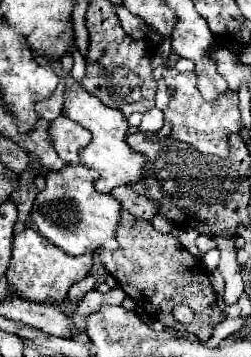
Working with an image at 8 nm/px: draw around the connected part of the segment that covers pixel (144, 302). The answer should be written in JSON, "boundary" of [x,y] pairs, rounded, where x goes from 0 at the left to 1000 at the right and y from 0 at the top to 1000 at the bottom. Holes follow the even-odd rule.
{"boundary":[[[514,597],[482,602],[482,630],[466,636],[466,703],[434,697],[386,697],[394,725],[442,770],[474,787],[474,804],[538,843],[554,843],[554,860],[570,860],[594,882],[625,888],[649,910],[673,910],[713,927],[753,927],[793,944],[793,955],[825,955],[841,944],[849,905],[873,905],[888,894],[888,871],[865,866],[865,826],[841,804],[825,754],[809,748],[801,725],[777,725],[745,697],[721,692],[721,681],[681,664],[673,653],[633,653],[610,641],[610,630],[578,613],[538,619]],[[729,849],[753,854],[777,871],[777,894],[761,910],[721,910],[689,899],[681,866],[689,854]]]}

